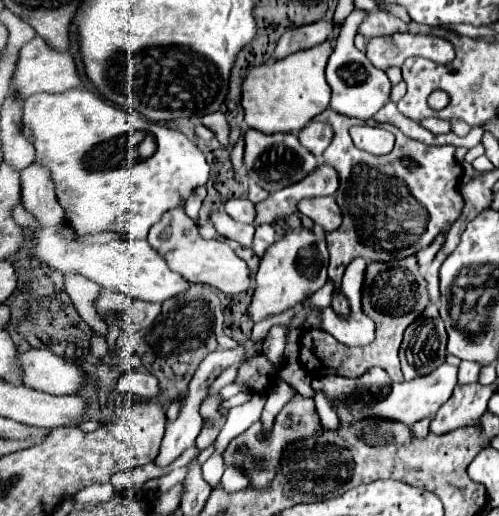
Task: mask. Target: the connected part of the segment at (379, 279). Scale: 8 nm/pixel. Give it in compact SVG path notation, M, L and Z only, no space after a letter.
M408 257L404 261L392 261L392 263L370 263L366 271L364 281L364 295L362 295L362 309L368 313L368 317L376 323L376 339L374 343L366 347L346 347L338 343L330 333L322 329L310 329L302 333L300 341L300 363L310 371L316 373L316 369L326 369L336 375L344 377L358 377L366 369L382 367L392 381L404 381L398 361L398 349L402 343L404 329L422 313L422 309L428 305L424 293L416 293L416 281L414 281L414 257Z

